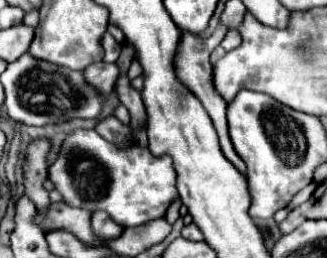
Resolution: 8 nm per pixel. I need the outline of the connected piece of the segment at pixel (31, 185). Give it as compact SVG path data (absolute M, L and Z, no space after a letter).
M38 138L28 148L28 162L24 166L26 172L26 190L24 194L36 204L38 210L46 210L50 206L48 192L42 188L42 182L48 178L48 164L46 164L46 152L48 152L48 140Z

